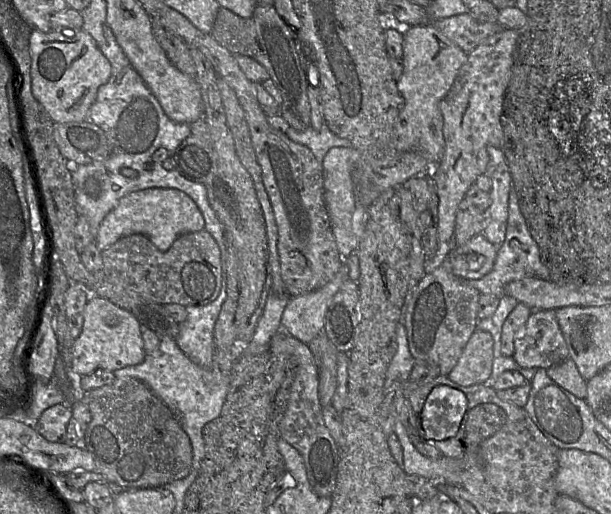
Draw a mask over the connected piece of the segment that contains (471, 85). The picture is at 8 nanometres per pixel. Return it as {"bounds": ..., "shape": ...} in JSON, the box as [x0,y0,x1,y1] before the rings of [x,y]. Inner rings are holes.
{"bounds":[427,29,518,243],"shape":[[[504,29],[481,42],[467,55],[449,92],[439,103],[443,117],[444,151],[437,171],[427,179],[434,183],[438,196],[439,243],[452,241],[460,202],[477,178],[487,172],[489,148],[499,149],[502,146],[504,134],[500,116],[504,97],[501,91],[509,84],[512,53],[518,36],[518,30]]]}

